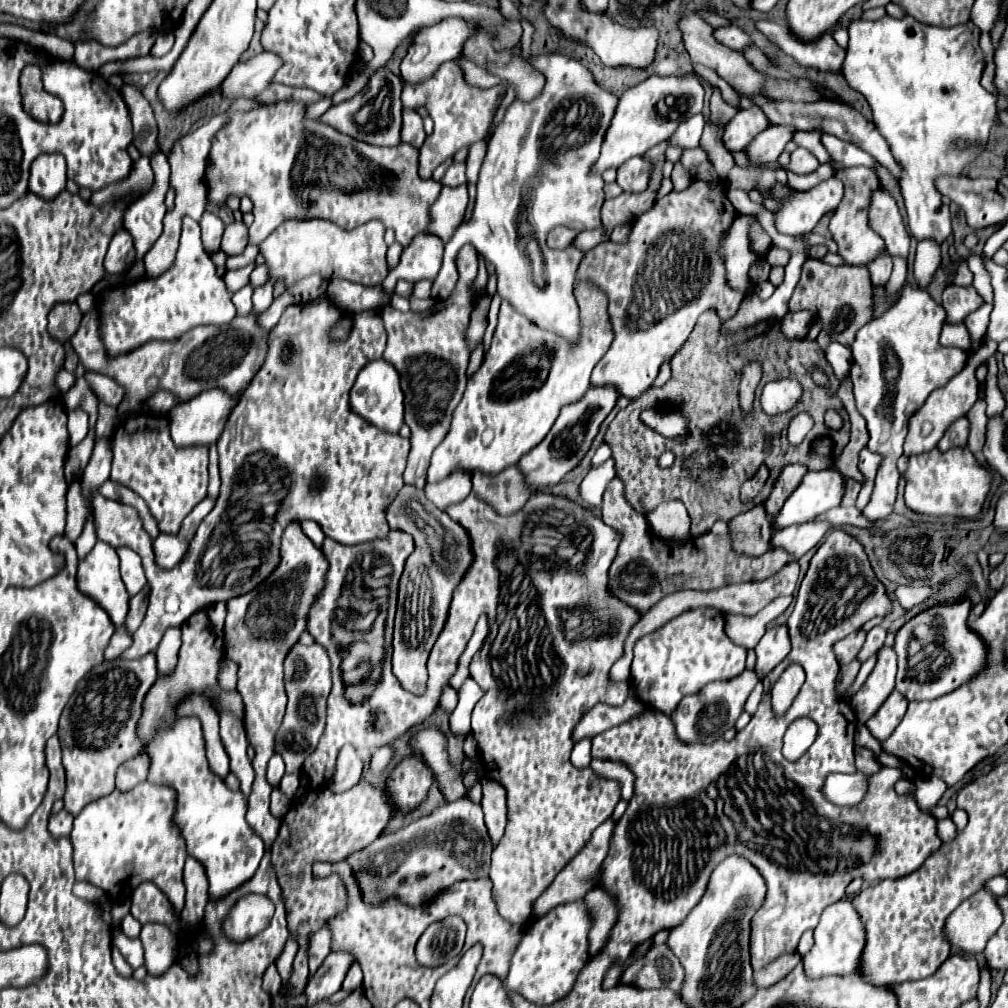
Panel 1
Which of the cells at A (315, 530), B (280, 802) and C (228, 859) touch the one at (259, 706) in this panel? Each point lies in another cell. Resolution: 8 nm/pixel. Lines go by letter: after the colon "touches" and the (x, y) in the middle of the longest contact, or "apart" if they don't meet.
A: touches (308, 537)
B: touches (269, 807)
C: touches (253, 829)

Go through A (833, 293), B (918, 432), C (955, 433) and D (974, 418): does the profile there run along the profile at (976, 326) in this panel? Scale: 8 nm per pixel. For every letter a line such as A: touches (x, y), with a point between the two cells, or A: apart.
A: apart
B: touches (979, 346)
C: apart
D: apart

